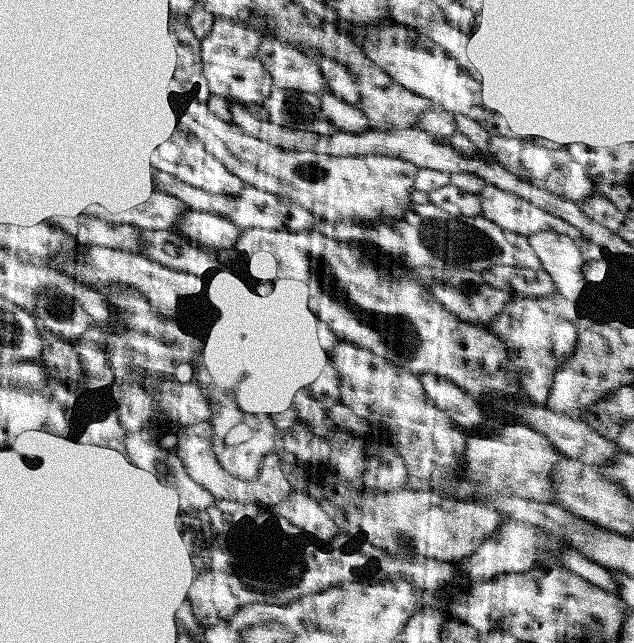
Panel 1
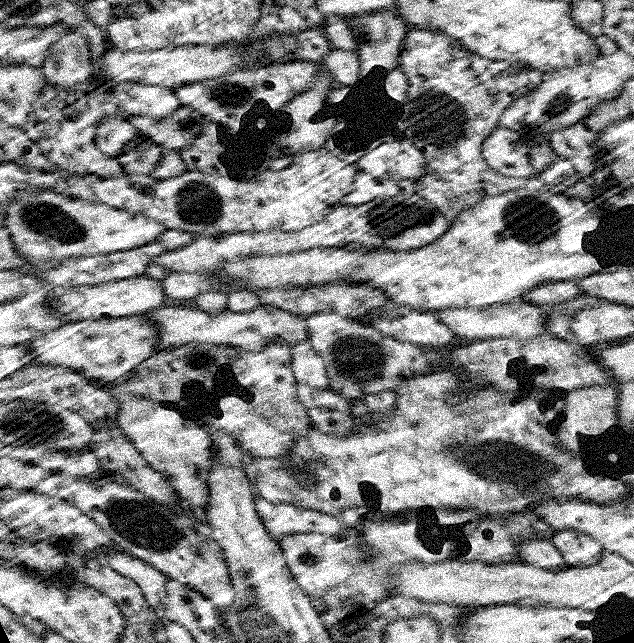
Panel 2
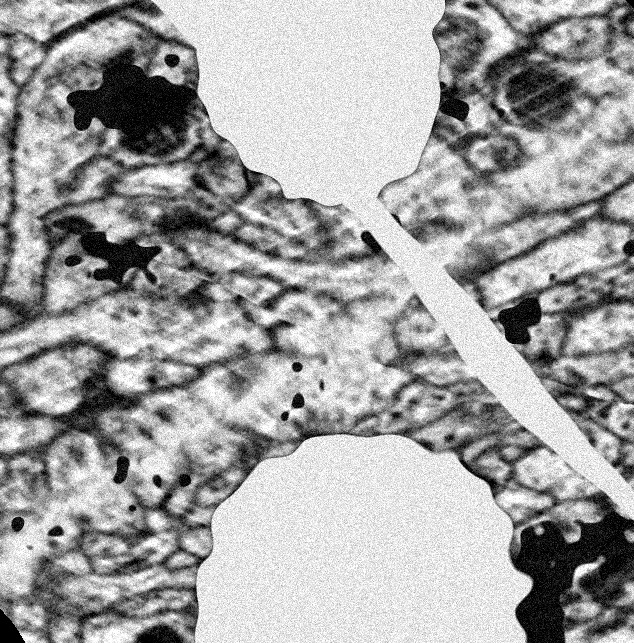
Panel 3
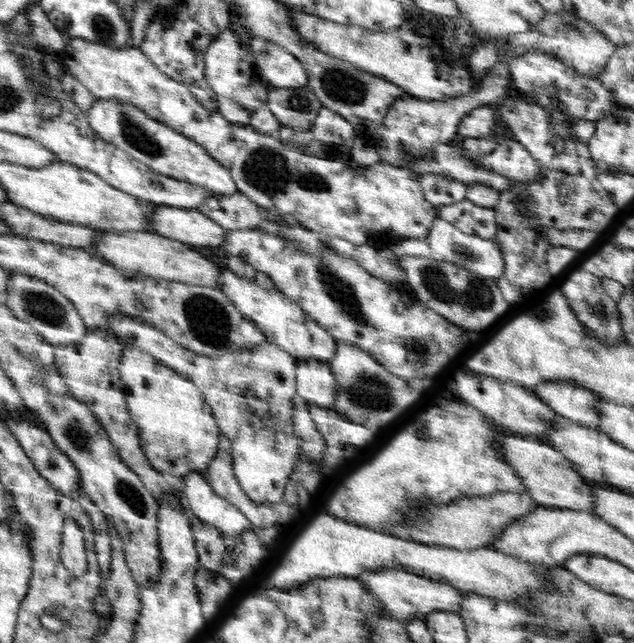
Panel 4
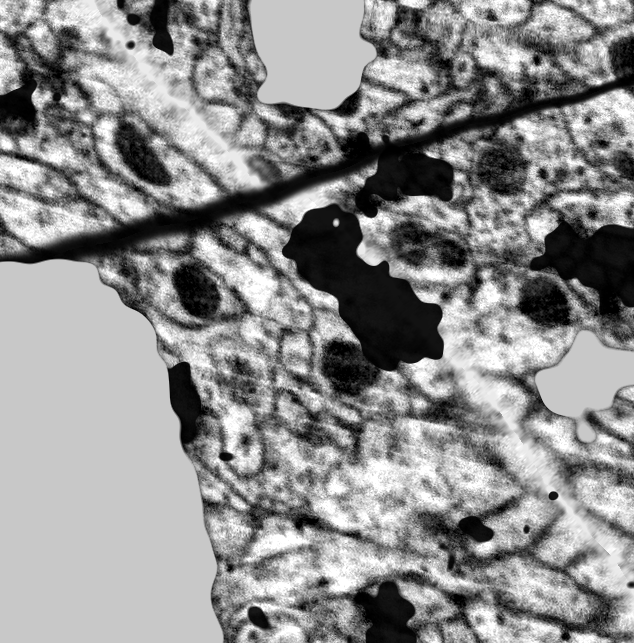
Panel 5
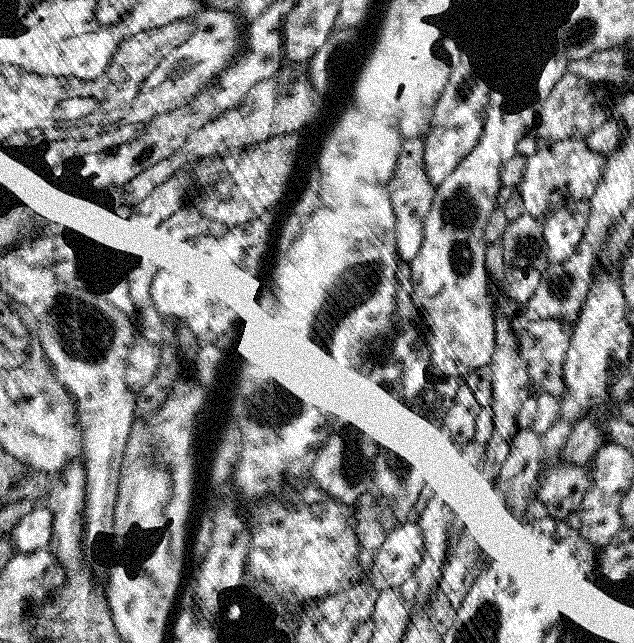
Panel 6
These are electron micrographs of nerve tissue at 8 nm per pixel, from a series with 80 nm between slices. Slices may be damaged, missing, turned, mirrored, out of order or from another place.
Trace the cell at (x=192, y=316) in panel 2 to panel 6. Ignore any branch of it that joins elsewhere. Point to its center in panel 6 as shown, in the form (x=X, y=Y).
(x=296, y=279)

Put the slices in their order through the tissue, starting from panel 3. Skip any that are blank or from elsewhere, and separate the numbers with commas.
3, 1, 6, 4, 5, 2

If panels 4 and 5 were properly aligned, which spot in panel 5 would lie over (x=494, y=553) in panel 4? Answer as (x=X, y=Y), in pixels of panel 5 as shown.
(x=507, y=562)

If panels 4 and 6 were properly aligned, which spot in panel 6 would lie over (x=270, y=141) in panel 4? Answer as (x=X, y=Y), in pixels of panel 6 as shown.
(x=491, y=213)

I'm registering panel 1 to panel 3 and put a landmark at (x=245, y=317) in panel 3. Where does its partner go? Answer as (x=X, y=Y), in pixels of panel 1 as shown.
(x=354, y=386)

